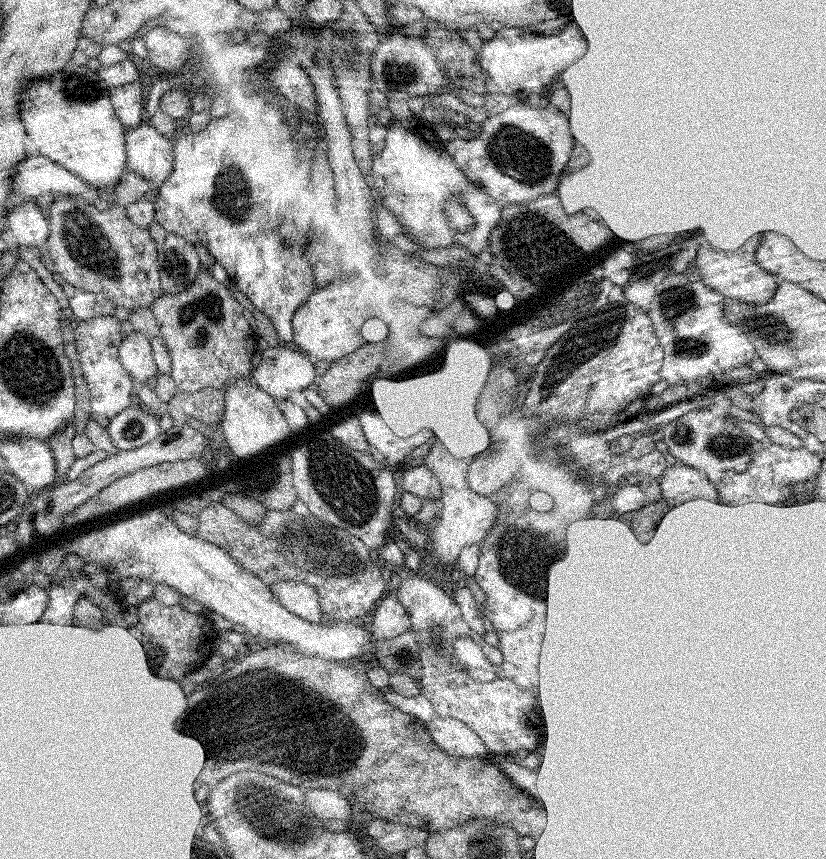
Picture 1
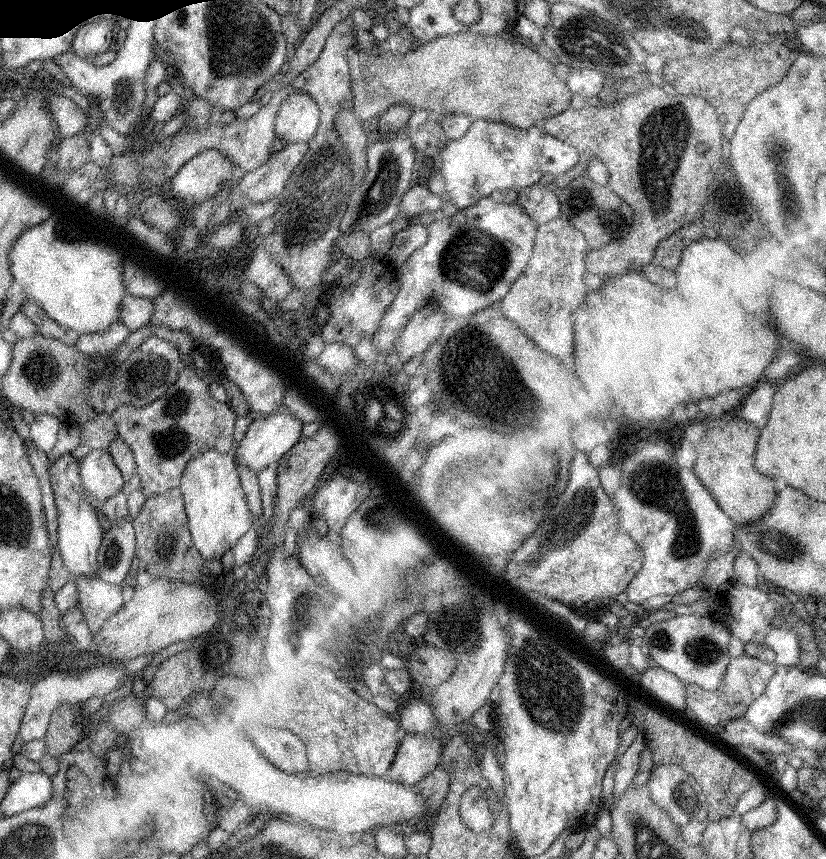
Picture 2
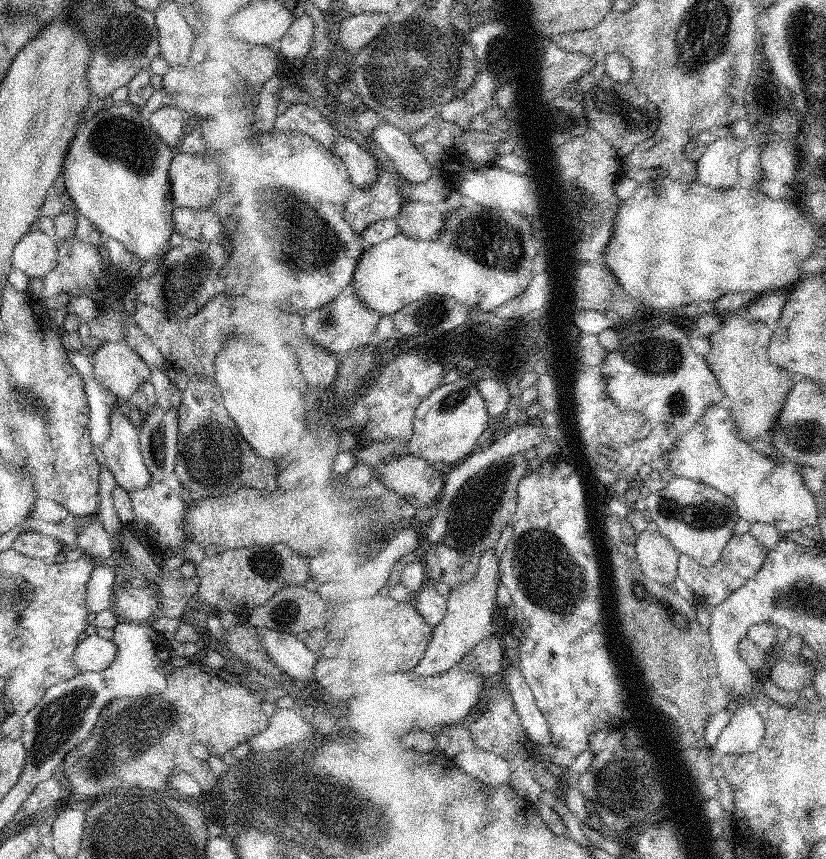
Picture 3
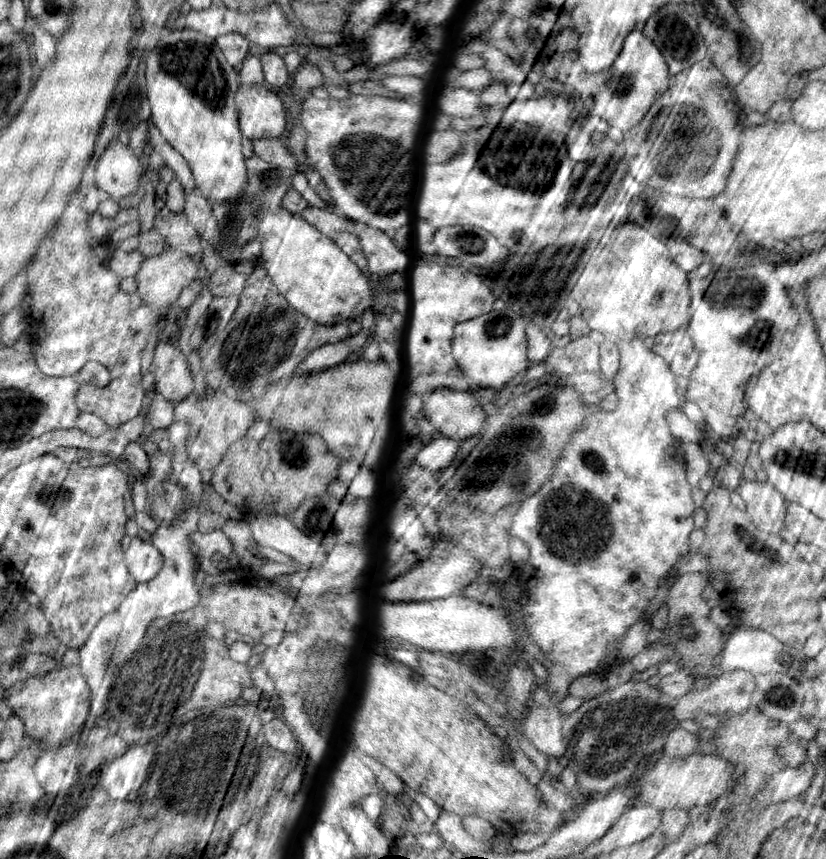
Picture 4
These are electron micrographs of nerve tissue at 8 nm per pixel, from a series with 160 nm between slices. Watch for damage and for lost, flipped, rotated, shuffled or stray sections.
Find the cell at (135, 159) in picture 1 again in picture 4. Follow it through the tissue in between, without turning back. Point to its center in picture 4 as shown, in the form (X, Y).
(260, 111)

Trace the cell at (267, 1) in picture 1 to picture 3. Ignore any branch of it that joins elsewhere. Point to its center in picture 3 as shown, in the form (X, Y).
(262, 23)

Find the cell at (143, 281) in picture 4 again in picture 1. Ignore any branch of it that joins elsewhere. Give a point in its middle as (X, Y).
(137, 353)

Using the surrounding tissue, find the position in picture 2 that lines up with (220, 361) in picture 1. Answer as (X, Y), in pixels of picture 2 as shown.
(193, 454)

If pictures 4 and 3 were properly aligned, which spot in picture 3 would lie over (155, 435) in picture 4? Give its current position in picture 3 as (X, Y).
(124, 533)

